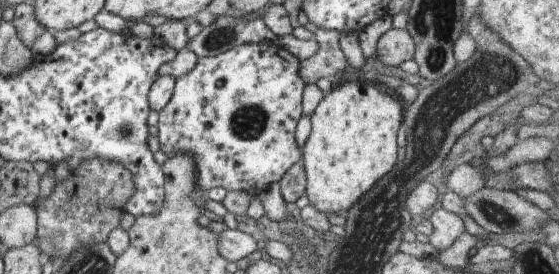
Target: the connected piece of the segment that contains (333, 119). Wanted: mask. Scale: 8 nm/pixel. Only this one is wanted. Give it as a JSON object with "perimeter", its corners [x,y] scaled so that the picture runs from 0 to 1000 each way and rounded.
{"perimeter":[[[646,270],[640,296],[624,296],[606,310],[606,318],[599,318],[599,325],[590,328],[585,343],[580,343],[574,358],[571,380],[565,398],[558,409],[556,420],[556,485],[553,500],[549,500],[549,515],[546,515],[546,529],[540,536],[540,580],[538,599],[544,609],[546,646],[547,646],[547,682],[546,708],[551,719],[553,748],[560,748],[571,777],[578,777],[585,792],[590,781],[608,781],[617,785],[624,777],[624,763],[635,748],[635,741],[642,741],[646,734],[646,719],[657,704],[657,697],[664,697],[667,690],[667,675],[674,668],[674,661],[682,661],[703,609],[710,588],[710,478],[714,478],[714,464],[717,464],[717,445],[721,434],[721,394],[717,391],[714,354],[701,336],[701,328],[694,325],[687,310],[682,310],[669,296],[667,288],[651,288],[649,270]]]}

